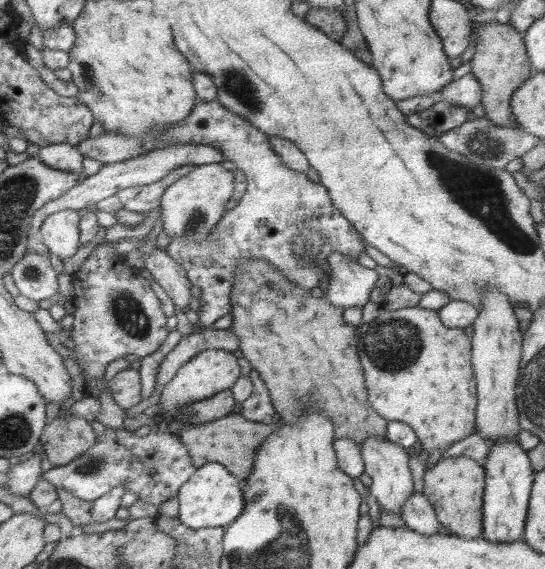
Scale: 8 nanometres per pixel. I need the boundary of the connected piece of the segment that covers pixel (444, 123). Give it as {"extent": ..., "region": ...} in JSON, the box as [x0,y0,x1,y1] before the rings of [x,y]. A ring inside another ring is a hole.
{"extent":[405,102,470,137],"region":[[[438,102],[426,109],[405,115],[405,122],[426,135],[438,137],[449,129],[457,128],[466,121],[470,111],[448,102]]]}

